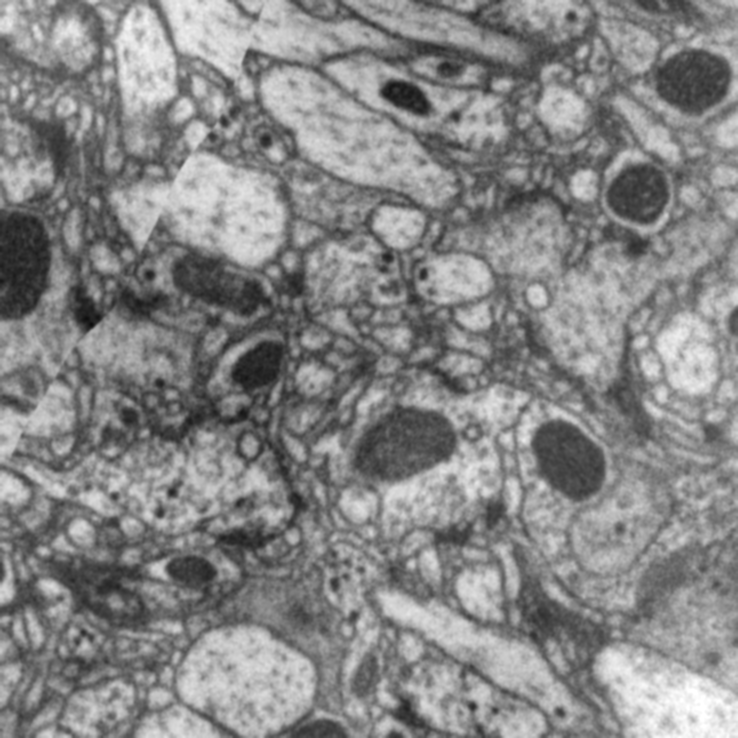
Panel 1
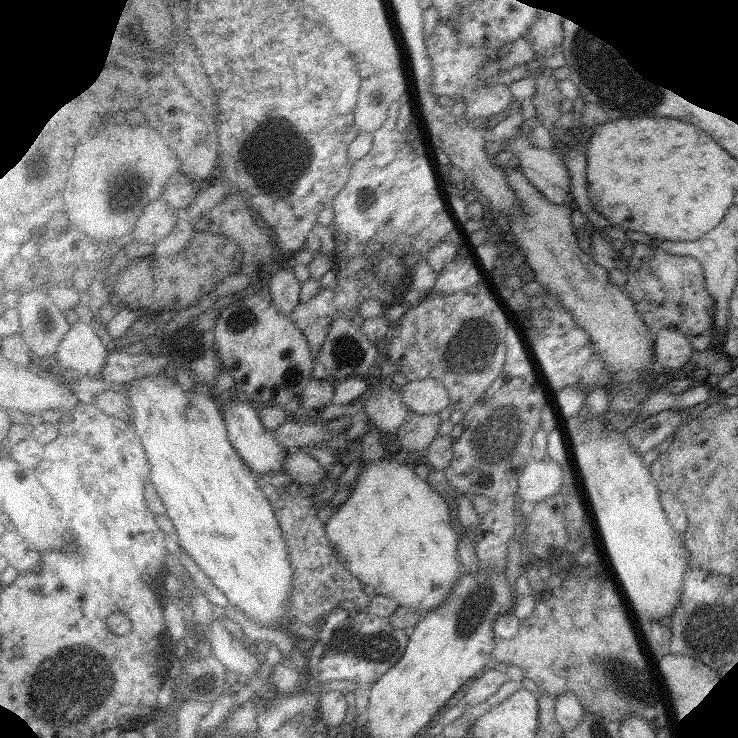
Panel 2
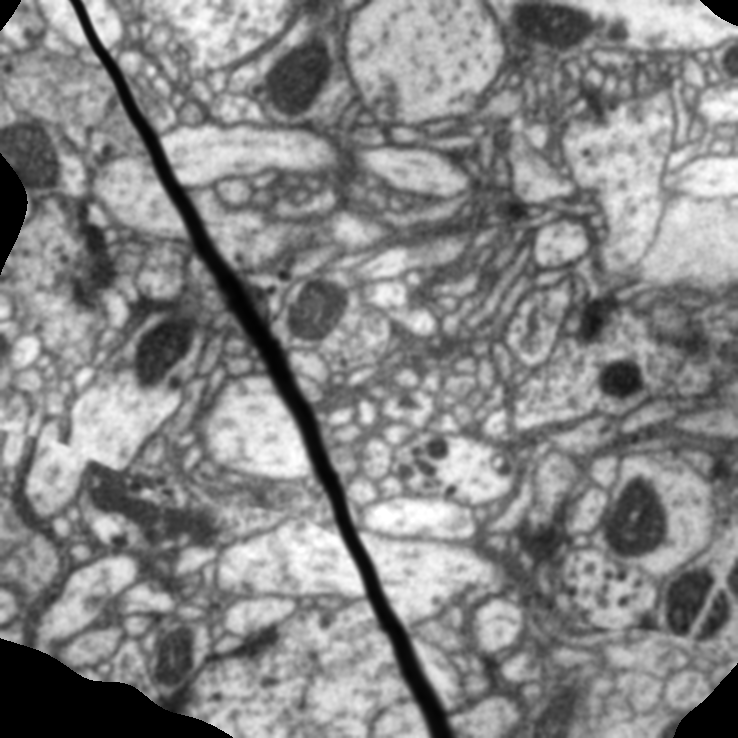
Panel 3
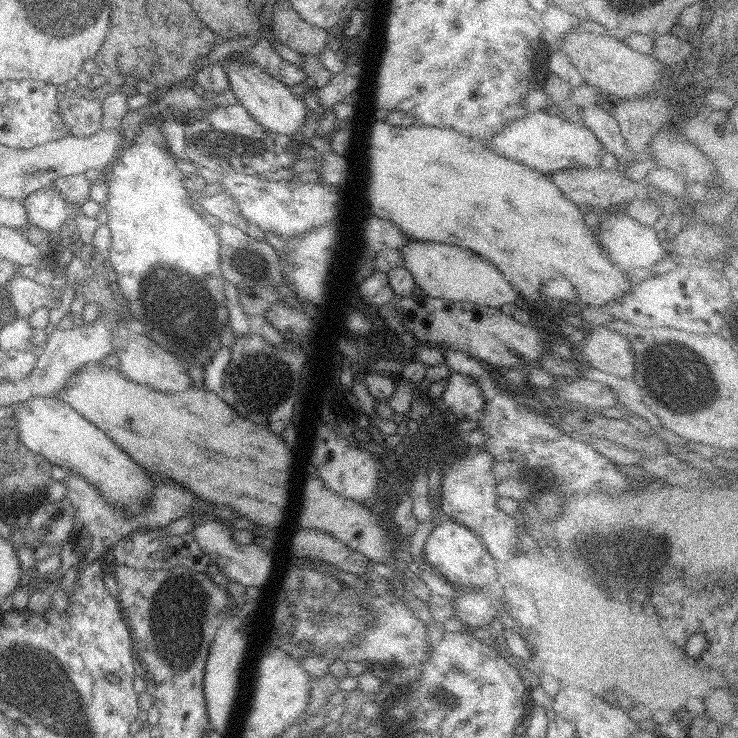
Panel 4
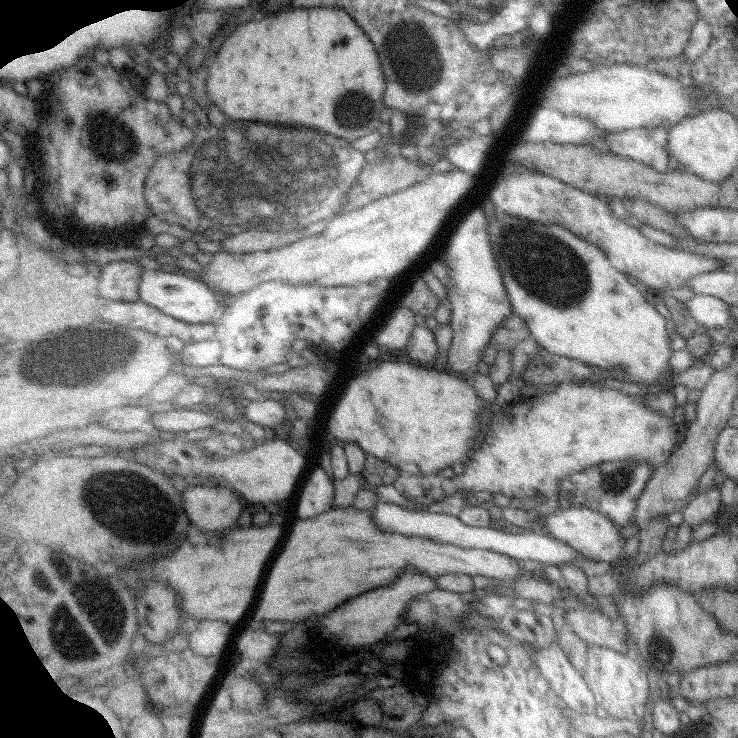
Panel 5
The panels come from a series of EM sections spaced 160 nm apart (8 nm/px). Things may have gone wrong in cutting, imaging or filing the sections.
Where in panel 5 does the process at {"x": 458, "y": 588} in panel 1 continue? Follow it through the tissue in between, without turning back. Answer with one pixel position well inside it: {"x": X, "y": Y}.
{"x": 186, "y": 298}

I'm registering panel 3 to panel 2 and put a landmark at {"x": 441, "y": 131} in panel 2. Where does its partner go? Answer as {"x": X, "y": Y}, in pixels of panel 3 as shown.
{"x": 554, "y": 196}

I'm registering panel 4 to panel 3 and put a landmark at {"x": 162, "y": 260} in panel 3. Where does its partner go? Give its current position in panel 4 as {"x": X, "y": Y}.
{"x": 124, "y": 344}

